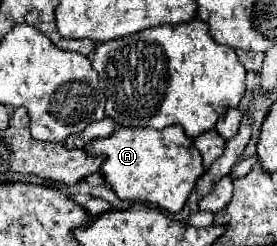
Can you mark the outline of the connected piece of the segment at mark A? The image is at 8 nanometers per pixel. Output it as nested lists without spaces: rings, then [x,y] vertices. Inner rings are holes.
[[[120,126],[120,128],[116,128],[112,132],[112,136],[108,136],[108,138],[96,138],[96,140],[88,142],[82,150],[86,154],[90,154],[90,156],[104,156],[100,172],[106,178],[106,184],[116,192],[116,196],[120,200],[144,202],[144,204],[156,206],[156,208],[172,212],[172,214],[176,214],[176,212],[180,212],[184,208],[190,192],[196,186],[196,180],[204,172],[200,152],[194,148],[192,140],[182,132],[182,126],[168,126],[164,130]]]

